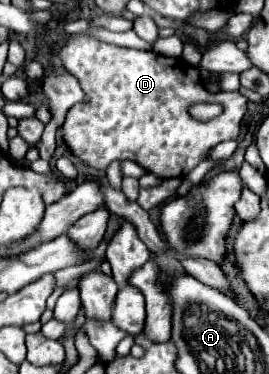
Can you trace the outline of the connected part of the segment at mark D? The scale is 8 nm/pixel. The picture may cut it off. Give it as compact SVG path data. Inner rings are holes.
M72 36L70 42L60 50L60 60L64 62L66 70L78 78L84 94L88 96L88 102L74 104L68 110L62 124L62 140L76 158L94 170L104 172L114 160L132 160L158 178L184 178L208 156L216 144L236 140L240 134L248 100L240 92L210 92L204 88L198 68L188 66L188 62L182 58L168 58L152 50L144 52L120 48L92 36ZM196 102L224 104L224 114L210 122L198 122L188 114L188 106Z

